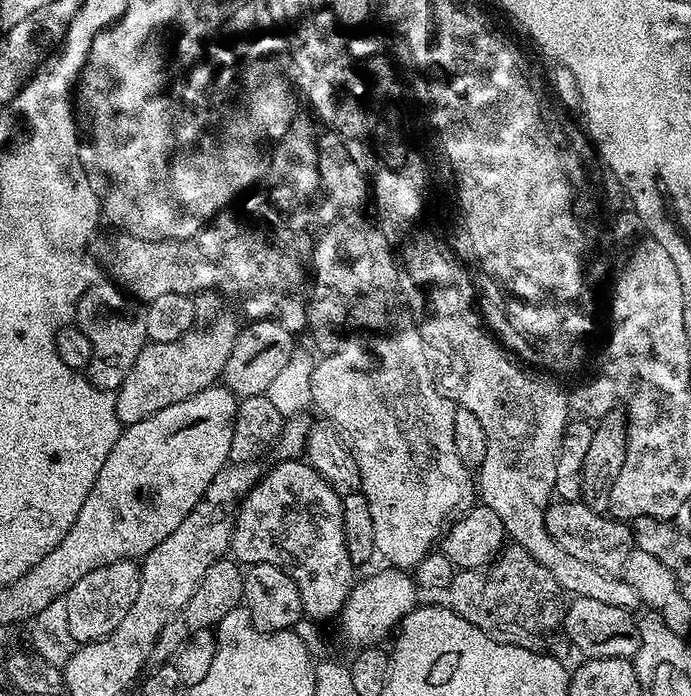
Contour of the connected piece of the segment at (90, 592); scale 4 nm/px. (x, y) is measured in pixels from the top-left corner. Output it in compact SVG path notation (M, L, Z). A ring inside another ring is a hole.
M123 560L122 562L110 562L110 566L98 566L98 570L90 570L79 582L63 597L67 609L67 621L70 634L76 640L77 645L89 644L95 640L105 640L126 618L126 610L136 600L140 589L140 570L137 561Z

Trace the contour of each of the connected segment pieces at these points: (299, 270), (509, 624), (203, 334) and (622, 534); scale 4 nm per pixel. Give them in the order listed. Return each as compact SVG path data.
M249 195L243 201L244 212L232 212L236 210L225 210L219 212L214 219L210 221L202 230L198 230L198 234L194 234L185 240L163 240L162 242L150 242L142 238L134 238L123 234L117 235L116 240L116 261L112 264L112 276L117 288L123 290L127 295L135 298L140 302L147 302L154 298L159 298L162 294L186 294L187 296L195 296L198 292L218 292L221 297L236 296L236 300L240 303L239 311L243 313L249 321L254 320L279 320L286 326L286 330L290 330L294 334L300 334L305 331L308 319L306 318L306 289L310 284L310 253L314 248L314 240L311 235L304 233L304 227L307 226L308 220L300 212L276 212L276 208L264 196Z
M515 546L505 547L491 564L459 569L446 593L452 611L478 626L482 634L503 644L564 658L570 645L562 631L560 596L562 589L554 582L554 574L526 550Z
M221 311L207 326L193 327L174 342L145 344L142 354L138 354L138 362L134 362L130 374L126 374L122 386L114 393L121 425L142 422L142 418L150 418L150 414L158 414L158 410L166 410L174 402L213 387L223 377L226 358L230 358L242 327L241 317L233 312Z
M580 500L549 504L544 511L544 521L550 538L558 542L566 554L574 554L578 562L586 562L603 572L619 573L634 547L631 527L625 521L590 510L590 506Z

